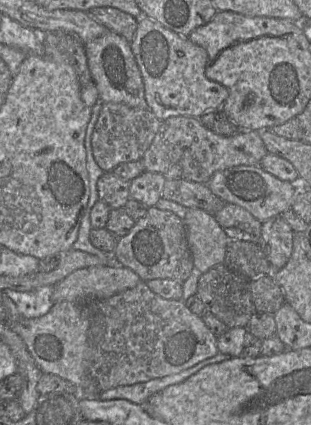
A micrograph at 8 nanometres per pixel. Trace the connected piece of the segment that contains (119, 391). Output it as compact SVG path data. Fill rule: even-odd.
M217 353L215 356L200 361L196 365L179 373L171 374L162 378L155 378L147 382L112 388L96 395L96 399L101 401L127 400L137 405L144 405L149 397L166 387L183 382L207 365L219 363L230 358L231 356L227 354Z

